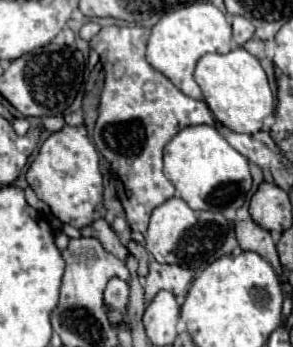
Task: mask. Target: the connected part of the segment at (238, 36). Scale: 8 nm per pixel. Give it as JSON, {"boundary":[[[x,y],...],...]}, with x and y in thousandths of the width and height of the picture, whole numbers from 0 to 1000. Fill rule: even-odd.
{"boundary":[[[795,49],[795,118],[809,130],[829,130],[836,118],[850,118],[870,95],[870,78],[857,61],[843,61],[836,49]]]}

